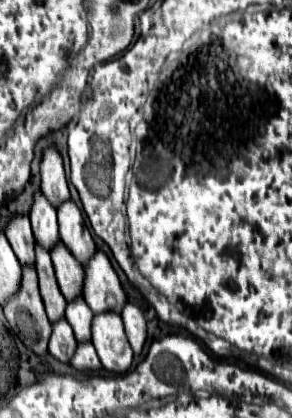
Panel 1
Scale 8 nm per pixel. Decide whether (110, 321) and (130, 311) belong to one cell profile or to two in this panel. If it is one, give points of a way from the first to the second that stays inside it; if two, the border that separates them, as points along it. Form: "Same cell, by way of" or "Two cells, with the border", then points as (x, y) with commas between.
Two cells, with the border (119, 313), (122, 317), (128, 342), (135, 355)

